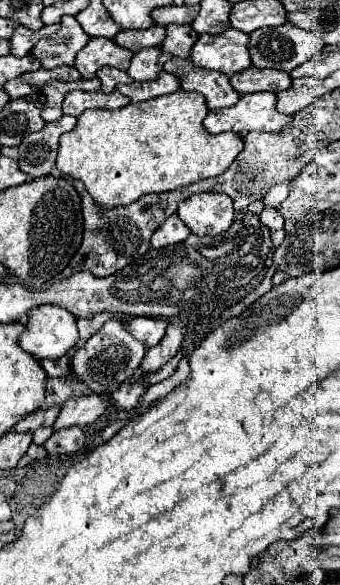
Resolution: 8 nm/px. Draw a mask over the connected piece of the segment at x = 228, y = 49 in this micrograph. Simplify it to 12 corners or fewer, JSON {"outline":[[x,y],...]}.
{"outline":[[200,34],[190,60],[232,76],[252,66],[248,34]]}

